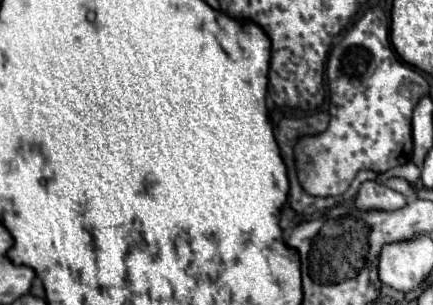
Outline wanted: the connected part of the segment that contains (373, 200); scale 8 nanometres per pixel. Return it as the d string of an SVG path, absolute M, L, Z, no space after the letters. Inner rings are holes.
M365 181L357 193L357 207L365 207L365 211L369 207L373 209L399 209L407 204L407 199L404 195L397 191L389 189L383 183L377 181Z

